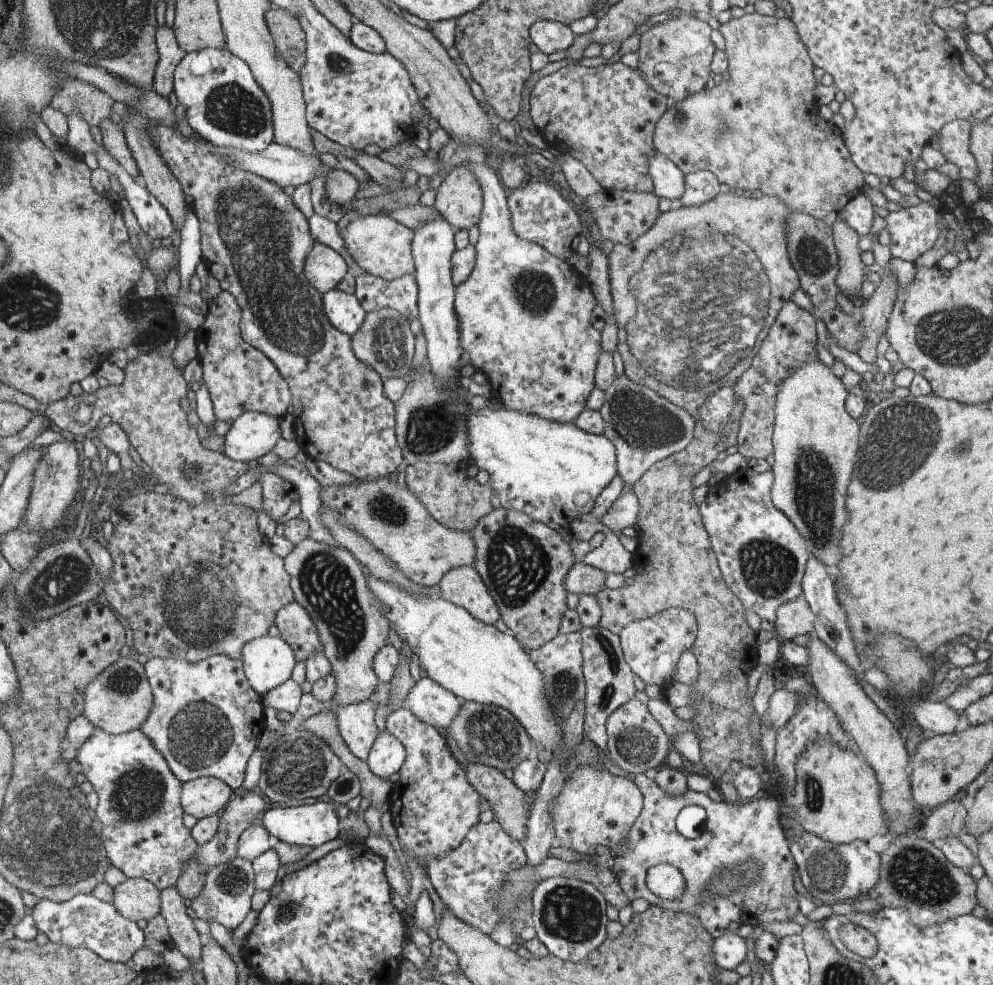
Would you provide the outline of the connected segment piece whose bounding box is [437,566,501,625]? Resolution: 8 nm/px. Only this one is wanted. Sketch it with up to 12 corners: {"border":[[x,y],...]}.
{"border":[[473,566],[450,570],[442,598],[494,625],[500,608]]}

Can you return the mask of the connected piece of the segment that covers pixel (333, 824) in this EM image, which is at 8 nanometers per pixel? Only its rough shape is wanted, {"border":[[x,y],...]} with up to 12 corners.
{"border":[[330,800],[266,809],[273,839],[314,849],[338,836]]}

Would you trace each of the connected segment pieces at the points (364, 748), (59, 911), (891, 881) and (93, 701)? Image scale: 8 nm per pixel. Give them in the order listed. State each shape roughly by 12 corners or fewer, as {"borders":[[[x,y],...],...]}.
{"borders":[[[374,692],[328,706],[349,750],[366,761],[379,736]],[[92,894],[31,912],[54,943],[126,963],[144,934]],[[914,831],[880,854],[865,898],[972,914],[977,882]],[[128,656],[85,691],[84,718],[120,735],[153,711],[145,666]]]}

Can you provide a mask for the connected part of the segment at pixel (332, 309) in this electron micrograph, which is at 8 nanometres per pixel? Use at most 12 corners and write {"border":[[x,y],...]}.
{"border":[[324,294],[325,314],[351,338],[366,313],[355,295]]}

